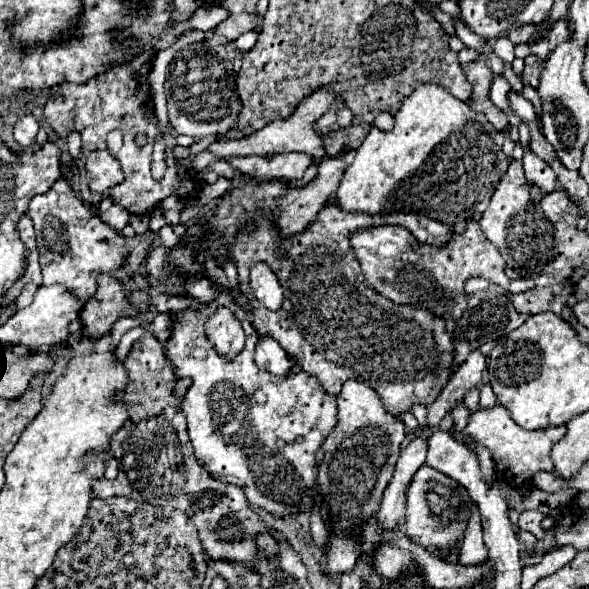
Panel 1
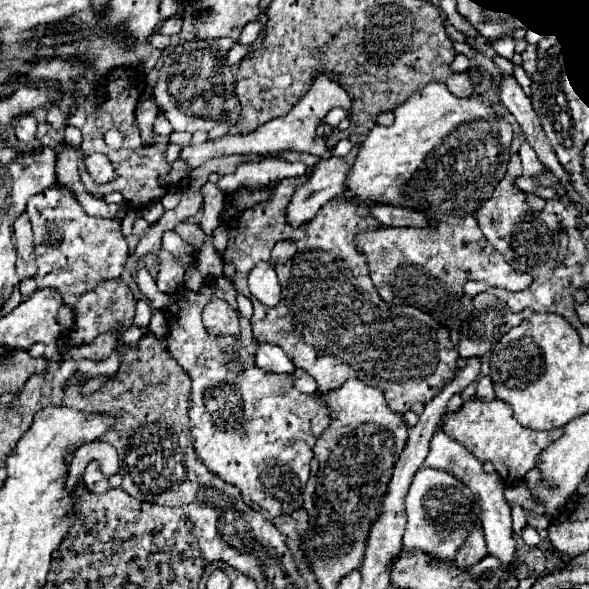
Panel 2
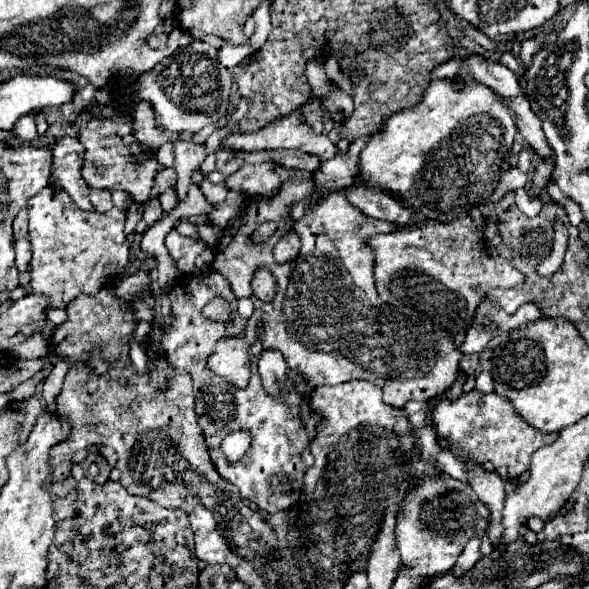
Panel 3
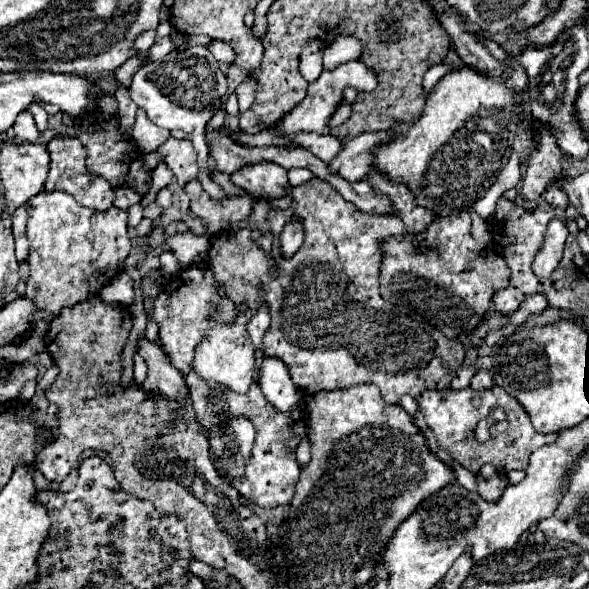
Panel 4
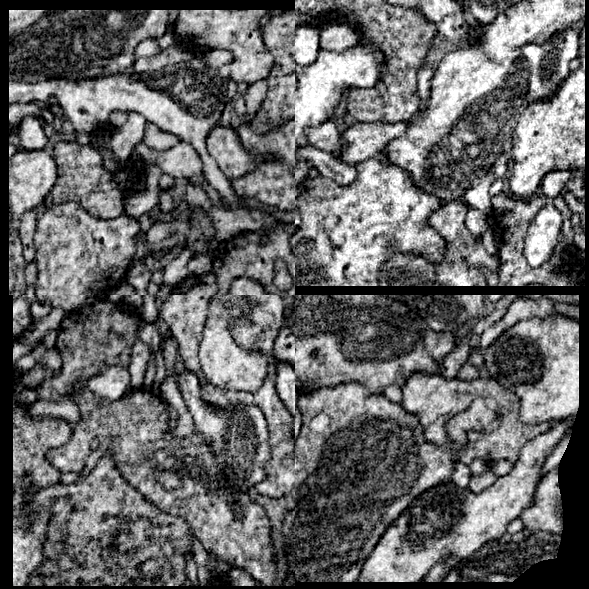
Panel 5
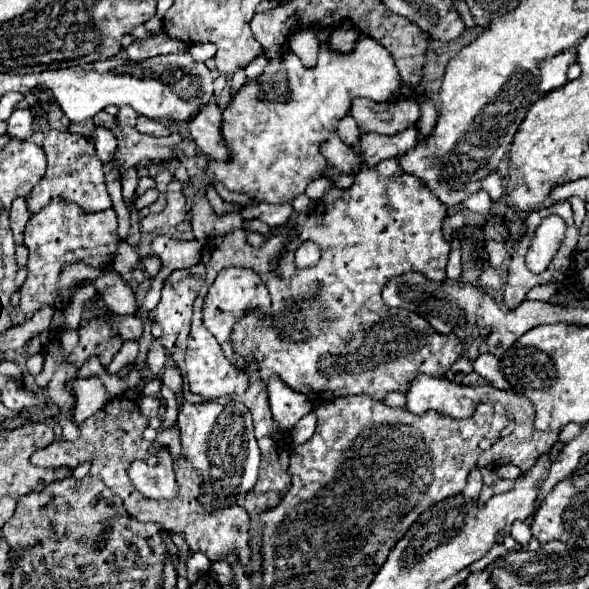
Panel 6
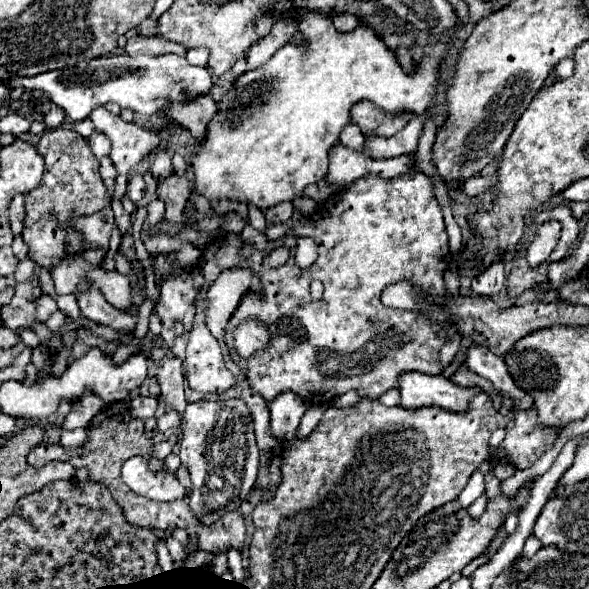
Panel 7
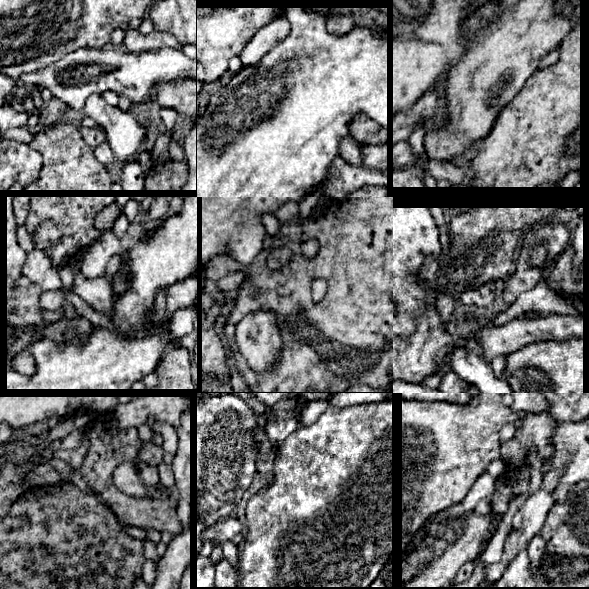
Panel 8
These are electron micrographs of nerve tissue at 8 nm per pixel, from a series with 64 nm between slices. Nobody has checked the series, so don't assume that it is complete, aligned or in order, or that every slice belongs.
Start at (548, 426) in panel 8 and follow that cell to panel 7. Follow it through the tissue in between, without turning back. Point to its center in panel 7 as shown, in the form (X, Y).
(528, 441)

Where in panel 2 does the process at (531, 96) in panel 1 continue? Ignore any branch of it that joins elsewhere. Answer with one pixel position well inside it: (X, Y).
(524, 80)

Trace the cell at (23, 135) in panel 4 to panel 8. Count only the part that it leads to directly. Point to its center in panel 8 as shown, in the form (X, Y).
(6, 118)

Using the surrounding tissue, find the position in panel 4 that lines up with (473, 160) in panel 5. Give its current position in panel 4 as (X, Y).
(477, 169)

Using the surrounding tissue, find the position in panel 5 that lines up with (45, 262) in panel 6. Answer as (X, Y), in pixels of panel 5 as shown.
(53, 271)

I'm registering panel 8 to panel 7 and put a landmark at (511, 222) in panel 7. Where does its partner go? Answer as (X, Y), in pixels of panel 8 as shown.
(505, 233)

